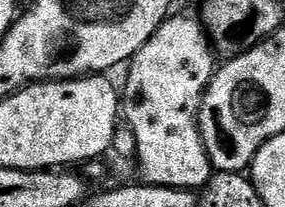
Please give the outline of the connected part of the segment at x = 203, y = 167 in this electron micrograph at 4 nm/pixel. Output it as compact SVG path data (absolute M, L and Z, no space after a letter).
M170 16L131 59L129 94L134 102L127 125L135 132L135 162L141 165L141 174L145 177L142 179L148 185L192 191L209 185L215 171L201 139L197 113L215 73L213 58L215 51L200 17Z

